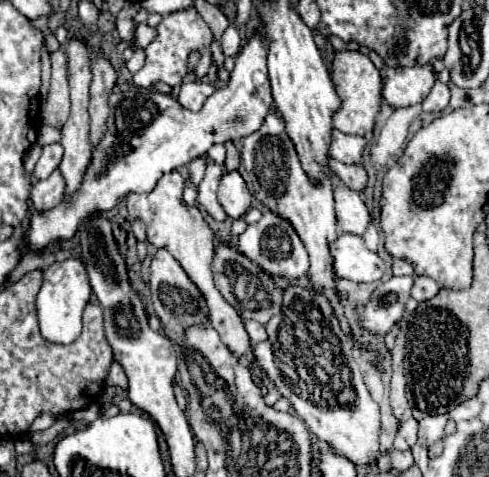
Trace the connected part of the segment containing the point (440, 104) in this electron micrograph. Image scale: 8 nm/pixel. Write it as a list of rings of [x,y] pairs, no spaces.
[[[437,80],[435,86],[431,88],[429,96],[423,100],[423,110],[439,114],[439,112],[443,112],[447,108],[447,104],[449,104],[449,88],[447,88],[447,84],[441,84]]]

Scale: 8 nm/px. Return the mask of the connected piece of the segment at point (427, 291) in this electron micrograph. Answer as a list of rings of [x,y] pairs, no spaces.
[[[415,276],[415,284],[413,284],[413,290],[411,290],[411,296],[417,302],[425,302],[425,300],[433,298],[439,290],[441,290],[439,284],[433,282],[431,278],[427,278],[427,276]]]

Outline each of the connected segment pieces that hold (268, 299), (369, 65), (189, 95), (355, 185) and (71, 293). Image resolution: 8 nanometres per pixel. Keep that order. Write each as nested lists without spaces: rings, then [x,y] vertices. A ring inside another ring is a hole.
[[[221,242],[215,248],[215,258],[213,258],[213,274],[215,274],[215,286],[223,294],[223,298],[241,314],[243,320],[255,320],[259,324],[267,324],[273,314],[281,314],[283,306],[283,296],[285,290],[273,282],[269,274],[265,274],[261,268],[253,266],[245,256],[235,252],[229,244]]]
[[[341,50],[335,54],[331,78],[335,84],[335,92],[341,98],[341,108],[333,116],[335,128],[341,130],[343,134],[357,134],[357,136],[373,134],[375,118],[381,110],[381,88],[383,88],[379,70],[373,66],[373,62],[361,52]]]
[[[187,82],[187,84],[181,86],[181,92],[179,92],[177,100],[183,108],[199,110],[203,106],[203,102],[207,100],[207,96],[211,96],[215,90],[210,83],[195,84],[195,82]]]
[[[329,160],[329,166],[331,166],[331,170],[341,178],[341,182],[343,182],[345,186],[349,186],[351,190],[357,190],[357,192],[365,192],[365,188],[367,188],[367,172],[363,170],[361,164],[347,166],[347,164],[343,164],[343,162]]]
[[[69,258],[63,262],[51,264],[43,272],[43,286],[37,294],[37,316],[41,336],[53,344],[71,344],[81,334],[81,318],[83,310],[89,304],[91,286],[87,280],[85,266],[79,258]]]

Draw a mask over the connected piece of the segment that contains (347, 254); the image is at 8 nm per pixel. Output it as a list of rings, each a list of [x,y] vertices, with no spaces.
[[[341,234],[331,246],[335,274],[353,282],[379,282],[385,276],[383,258],[369,250],[361,236]]]

